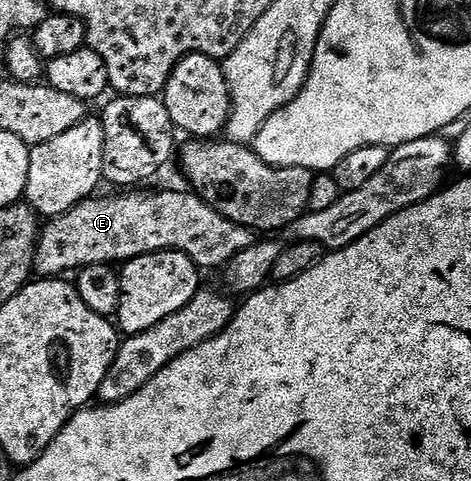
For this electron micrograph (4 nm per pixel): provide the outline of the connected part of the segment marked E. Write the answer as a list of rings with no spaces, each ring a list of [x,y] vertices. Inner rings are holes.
[[[160,190],[157,194],[116,192],[113,198],[93,196],[70,208],[70,212],[47,219],[36,242],[35,273],[45,278],[68,276],[90,264],[123,264],[159,250],[182,252],[201,271],[208,272],[215,266],[227,266],[242,248],[250,248],[253,231],[226,220],[196,193],[184,190]]]

